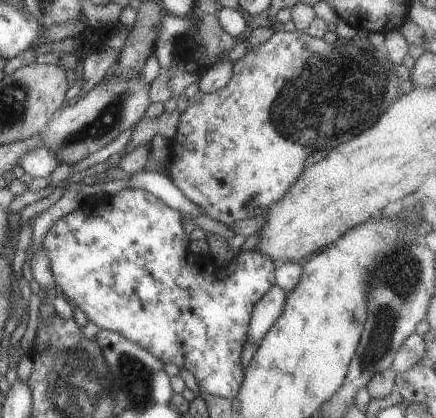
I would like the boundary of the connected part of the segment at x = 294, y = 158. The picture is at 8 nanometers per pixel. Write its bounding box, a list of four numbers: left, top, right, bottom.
[161,30,404,225]

